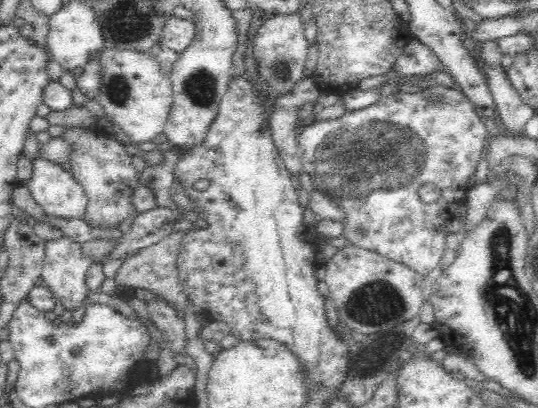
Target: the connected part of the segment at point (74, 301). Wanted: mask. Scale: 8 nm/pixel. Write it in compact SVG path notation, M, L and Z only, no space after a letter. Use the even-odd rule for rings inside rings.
M63 237L55 242L46 242L46 256L42 267L42 279L62 301L64 309L75 311L83 307L83 299L89 295L85 273L92 261L84 257L77 242Z

